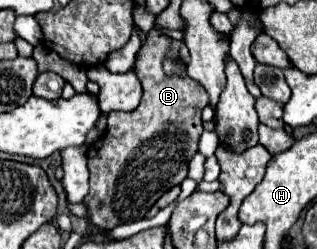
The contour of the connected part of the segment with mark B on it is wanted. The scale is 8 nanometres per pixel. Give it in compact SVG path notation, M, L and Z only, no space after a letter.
M156 28L148 32L148 40L136 56L134 72L142 84L140 106L132 112L110 112L106 134L102 134L94 144L88 146L88 168L90 168L90 192L84 198L88 208L86 218L102 230L112 230L118 224L130 224L146 218L152 204L168 192L172 186L178 186L188 176L188 162L198 150L198 140L202 134L200 112L208 104L208 92L204 86L190 76L166 76L162 70L164 54L172 40L160 34Z

